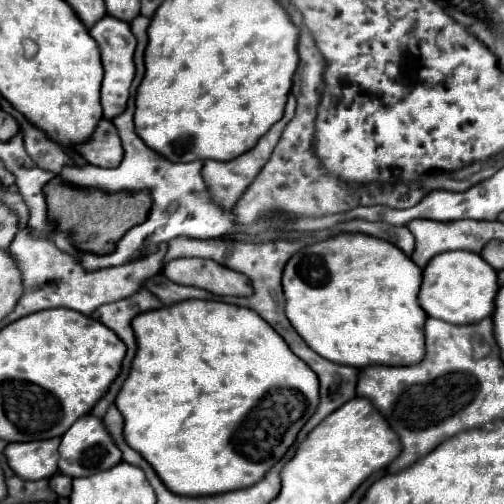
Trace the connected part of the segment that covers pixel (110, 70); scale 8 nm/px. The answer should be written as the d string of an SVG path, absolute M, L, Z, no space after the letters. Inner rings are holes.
M103 16L103 20L99 20L89 34L95 38L95 42L99 44L101 50L101 62L103 62L103 70L105 70L105 78L103 78L103 86L101 86L101 106L103 106L103 118L105 120L113 120L115 116L119 116L125 110L127 98L129 98L129 88L135 76L135 64L133 64L133 52L135 52L135 36L129 30L129 24L121 22L121 20L113 20L113 16Z

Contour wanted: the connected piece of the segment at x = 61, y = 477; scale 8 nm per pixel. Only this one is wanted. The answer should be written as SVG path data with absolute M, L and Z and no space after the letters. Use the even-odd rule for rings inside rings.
M55 474L51 480L49 480L53 492L57 492L57 496L61 498L69 498L71 496L71 478L65 476L65 474Z

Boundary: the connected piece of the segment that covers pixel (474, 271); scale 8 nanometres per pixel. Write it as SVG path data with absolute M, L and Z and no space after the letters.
M465 250L443 252L423 270L419 304L431 318L439 318L449 324L475 324L493 314L497 290L497 272L485 260L481 260L479 254Z

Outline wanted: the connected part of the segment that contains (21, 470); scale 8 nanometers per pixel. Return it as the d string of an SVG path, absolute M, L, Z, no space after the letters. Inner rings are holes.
M59 438L35 440L25 444L9 444L5 448L11 470L23 480L43 480L57 472L59 460Z

